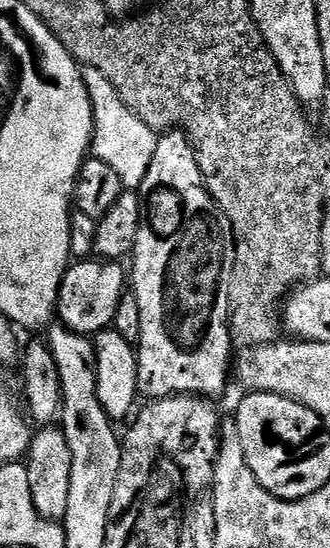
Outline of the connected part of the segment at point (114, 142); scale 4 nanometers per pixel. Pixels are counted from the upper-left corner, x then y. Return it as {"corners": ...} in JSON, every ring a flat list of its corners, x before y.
{"corners":[[87,69,84,79,86,91,90,94,90,104,94,109,93,157,109,164,116,176,120,176,127,191,137,191,148,172,148,164,152,160,152,152,156,148,159,135,126,107,124,100,120,100,116,88,112,88,110,81,100,76,98,70]]}

